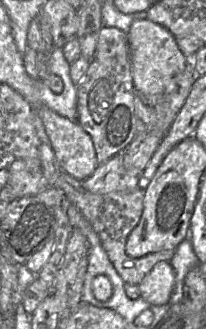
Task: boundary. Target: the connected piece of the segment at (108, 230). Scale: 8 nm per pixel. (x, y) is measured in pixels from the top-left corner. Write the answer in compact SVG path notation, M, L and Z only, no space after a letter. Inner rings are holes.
M62 171L58 175L54 186L64 191L68 201L73 204L84 218L90 223L99 236L102 247L118 274L126 283L140 284L143 278L151 271L156 263L170 261L175 250L162 250L134 258L126 252L126 240L132 229L138 224L144 206L145 190L136 187L129 191L114 191L107 194L94 194L86 190L82 181Z

